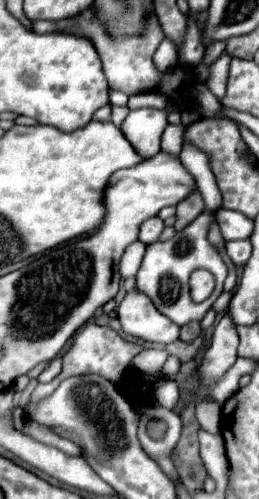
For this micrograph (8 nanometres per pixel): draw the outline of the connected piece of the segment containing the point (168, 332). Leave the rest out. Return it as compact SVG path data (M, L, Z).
M138 290L126 294L122 304L118 306L118 320L122 332L144 342L170 344L178 340L178 326L172 324L164 314L160 314L152 300Z

